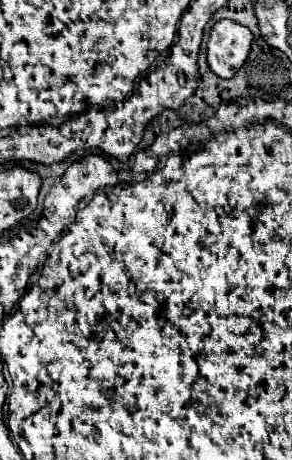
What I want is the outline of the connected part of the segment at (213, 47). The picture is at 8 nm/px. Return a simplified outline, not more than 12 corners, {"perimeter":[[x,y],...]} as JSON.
{"perimeter":[[219,20],[207,42],[207,64],[231,78],[245,62],[253,34]]}

